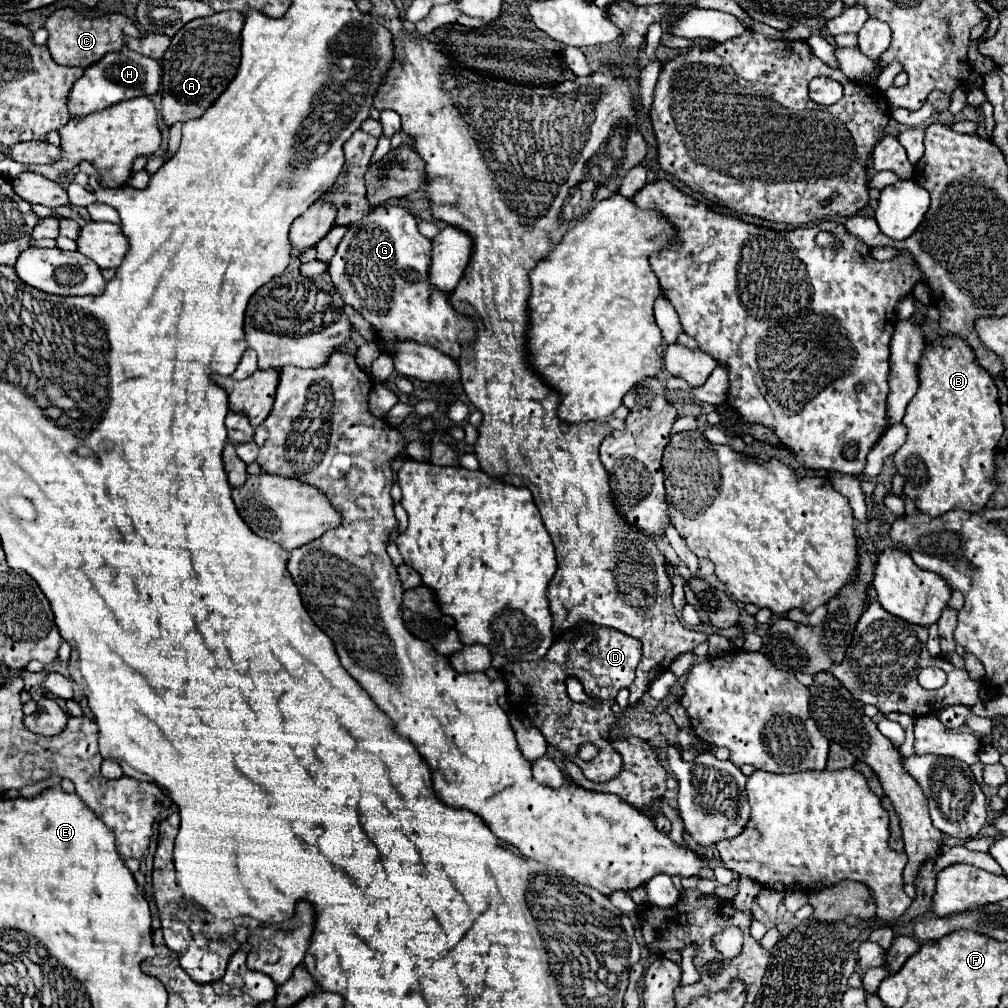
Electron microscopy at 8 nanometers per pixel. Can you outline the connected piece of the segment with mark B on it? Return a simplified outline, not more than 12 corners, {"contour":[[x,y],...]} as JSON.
{"contour":[[957,336],[927,344],[893,456],[931,518],[997,488],[999,386]]}

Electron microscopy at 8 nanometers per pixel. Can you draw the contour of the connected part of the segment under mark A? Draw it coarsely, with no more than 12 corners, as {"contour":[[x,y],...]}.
{"contour":[[241,12],[187,22],[163,56],[163,120],[197,118],[233,80]]}

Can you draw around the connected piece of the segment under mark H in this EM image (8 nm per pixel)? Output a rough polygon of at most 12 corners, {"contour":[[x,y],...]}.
{"contour":[[109,52],[85,68],[67,100],[85,118],[155,94],[157,60]]}

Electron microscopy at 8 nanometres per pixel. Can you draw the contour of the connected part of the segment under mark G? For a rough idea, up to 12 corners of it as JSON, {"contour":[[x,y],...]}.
{"contour":[[403,206],[353,224],[329,264],[379,344],[453,360],[471,316],[429,280],[431,240]]}

